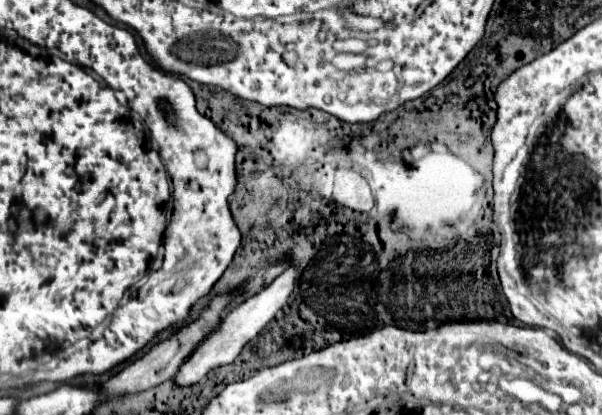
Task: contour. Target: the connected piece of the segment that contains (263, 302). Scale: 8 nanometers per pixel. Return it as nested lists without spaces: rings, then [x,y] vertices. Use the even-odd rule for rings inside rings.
[[[290,268],[286,270],[284,274],[280,274],[268,288],[264,288],[262,292],[254,294],[252,298],[248,298],[244,304],[236,306],[220,324],[218,330],[214,330],[212,334],[208,334],[202,342],[202,346],[198,344],[194,348],[194,352],[190,354],[190,358],[186,362],[180,364],[176,376],[174,376],[174,384],[176,386],[182,386],[182,388],[188,388],[190,384],[196,384],[198,380],[202,380],[212,368],[216,366],[224,366],[224,364],[232,364],[236,360],[236,356],[240,354],[240,350],[252,342],[266,326],[268,322],[274,318],[274,314],[286,304],[288,296],[292,294],[292,288],[294,288],[294,282],[296,282],[296,268]]]

